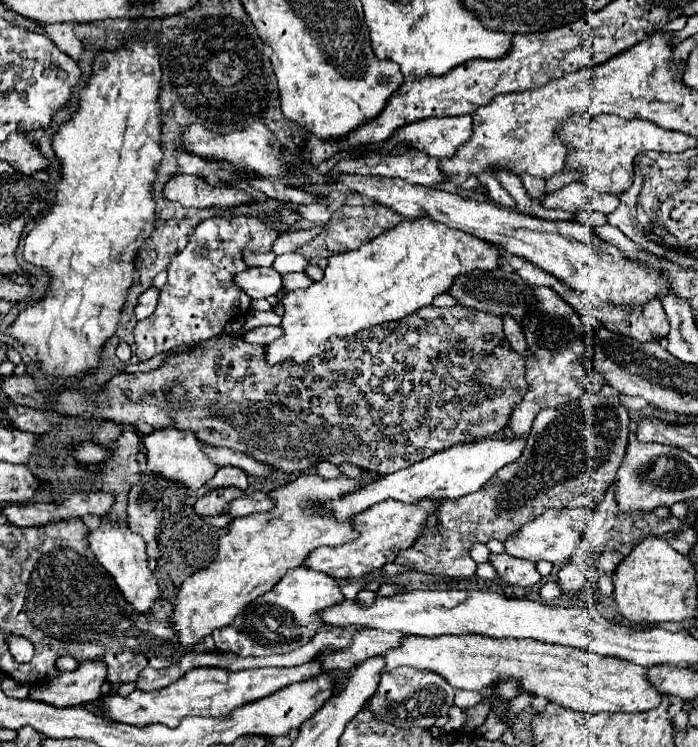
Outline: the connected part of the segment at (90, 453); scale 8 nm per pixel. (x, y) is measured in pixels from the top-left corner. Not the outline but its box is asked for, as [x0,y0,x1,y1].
[74,443,110,465]

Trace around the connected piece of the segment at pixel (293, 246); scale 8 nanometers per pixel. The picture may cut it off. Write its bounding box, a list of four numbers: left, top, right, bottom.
[272,229,320,255]

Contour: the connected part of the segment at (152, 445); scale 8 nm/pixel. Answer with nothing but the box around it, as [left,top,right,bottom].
[144,427,216,489]

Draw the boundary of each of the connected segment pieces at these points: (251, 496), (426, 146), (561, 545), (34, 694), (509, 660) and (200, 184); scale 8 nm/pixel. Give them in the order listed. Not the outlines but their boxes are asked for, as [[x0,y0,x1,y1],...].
[[226,491,274,517],[382,115,470,159],[504,509,588,563],[30,661,106,707],[384,635,662,713],[164,175,206,207]]

